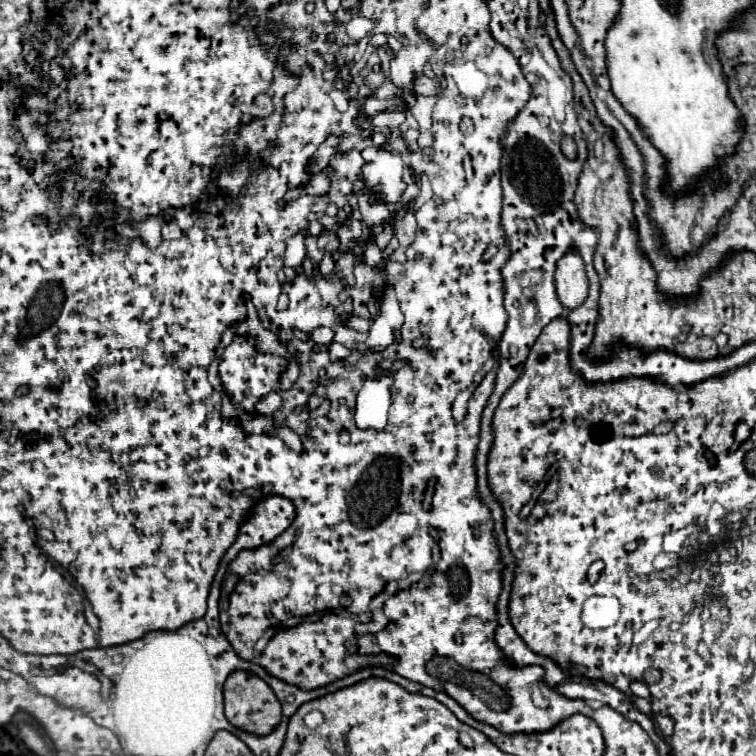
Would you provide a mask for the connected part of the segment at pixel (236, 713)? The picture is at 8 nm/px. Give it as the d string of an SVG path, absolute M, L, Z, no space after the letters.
M232 672L224 684L224 710L226 710L226 718L232 726L248 732L248 734L256 734L256 736L268 736L268 732L274 732L276 726L280 724L280 704L278 698L274 696L272 688L260 680L258 676L250 674L250 672Z

